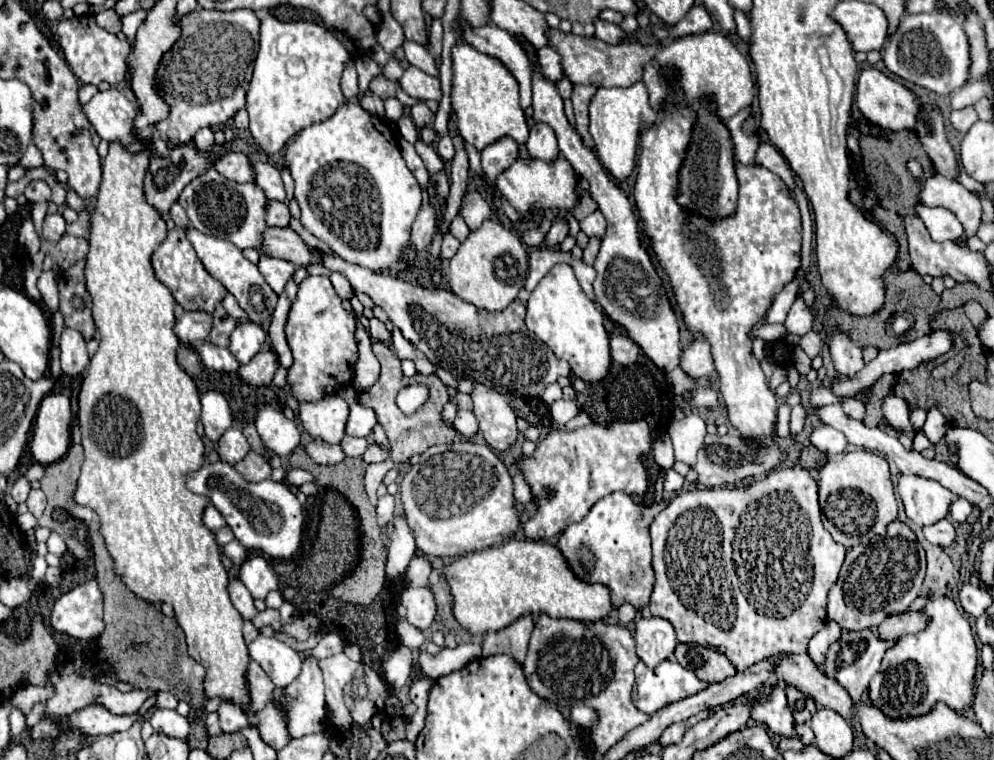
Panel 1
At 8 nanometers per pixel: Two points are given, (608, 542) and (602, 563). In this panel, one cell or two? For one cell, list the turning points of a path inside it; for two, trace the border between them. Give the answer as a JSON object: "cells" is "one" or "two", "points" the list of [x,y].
{"cells":"one","points":[[603,553]]}

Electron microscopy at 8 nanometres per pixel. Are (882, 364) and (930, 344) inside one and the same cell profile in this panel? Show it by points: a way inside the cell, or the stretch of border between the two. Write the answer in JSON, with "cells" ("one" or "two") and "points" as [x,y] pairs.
{"cells":"one","points":[[907,354]]}

